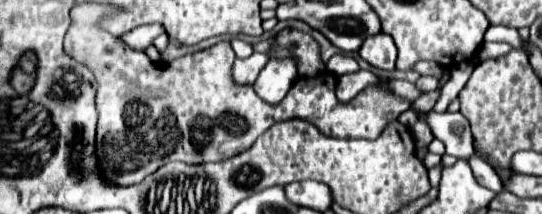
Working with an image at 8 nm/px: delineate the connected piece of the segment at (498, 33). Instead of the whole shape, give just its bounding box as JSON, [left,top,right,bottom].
[485,25,525,51]

